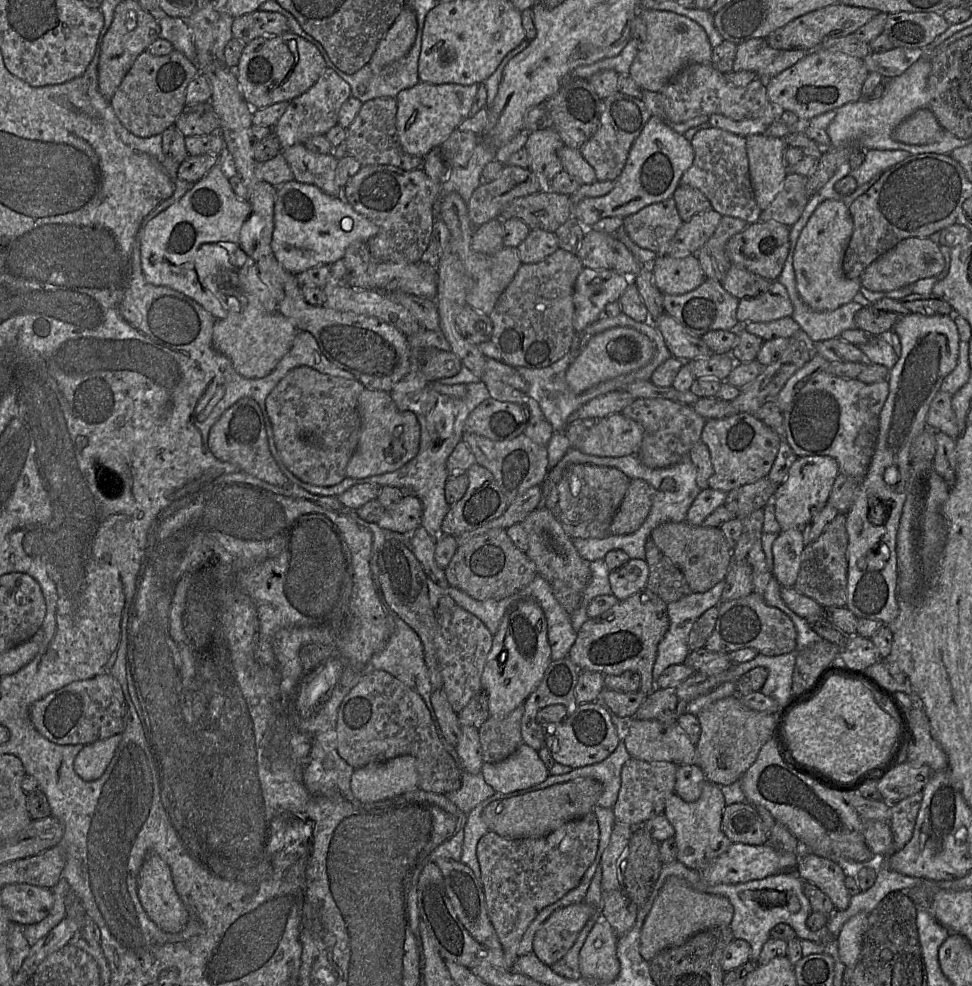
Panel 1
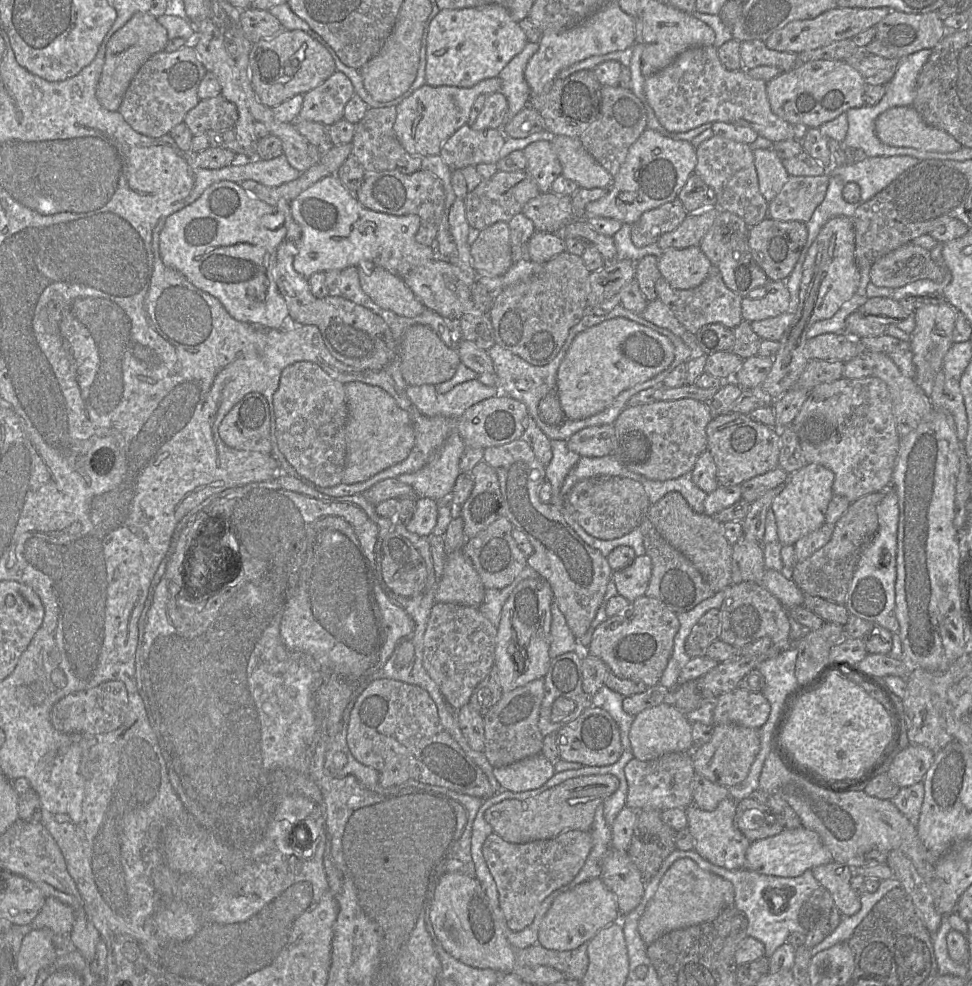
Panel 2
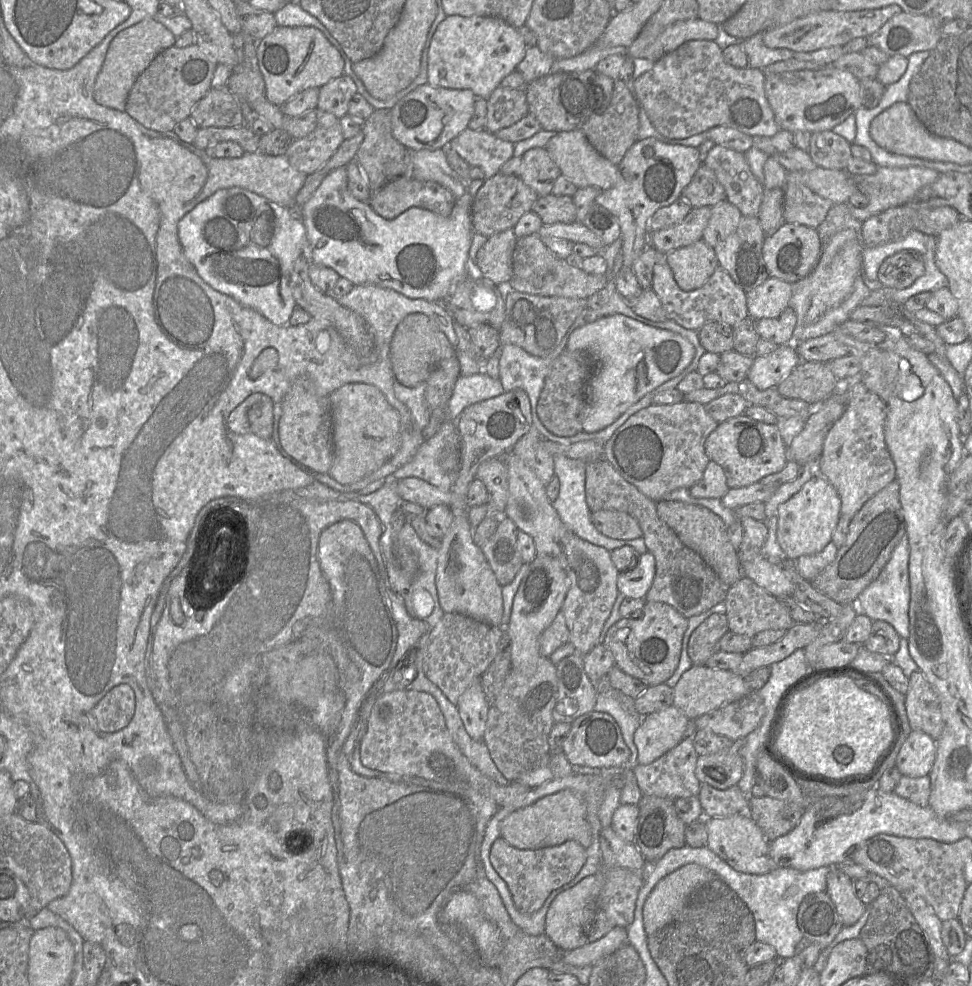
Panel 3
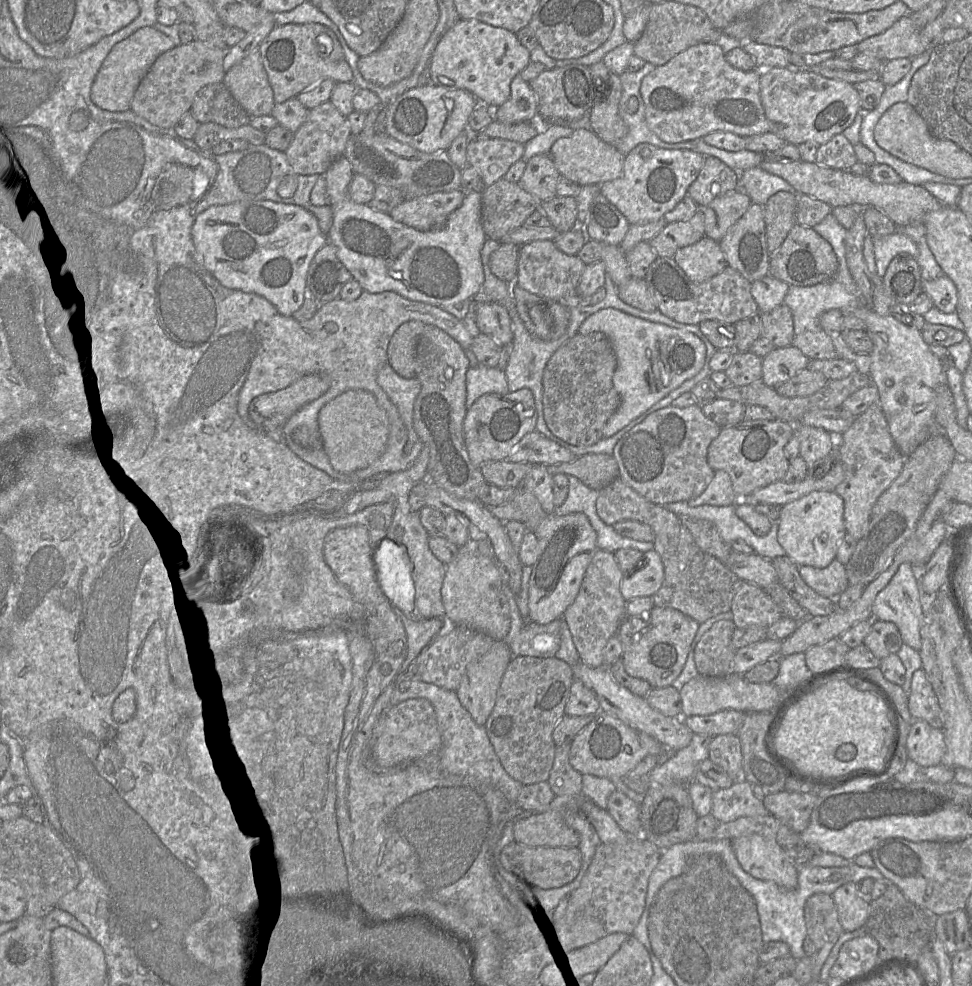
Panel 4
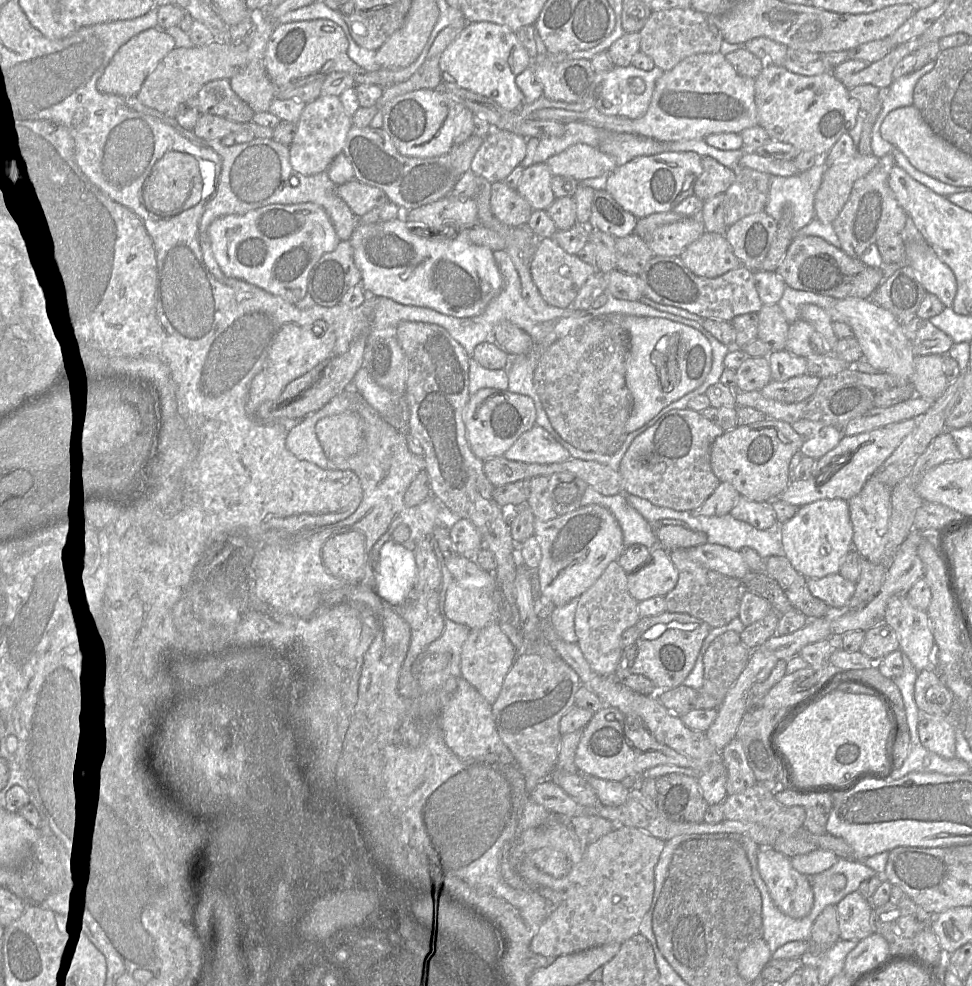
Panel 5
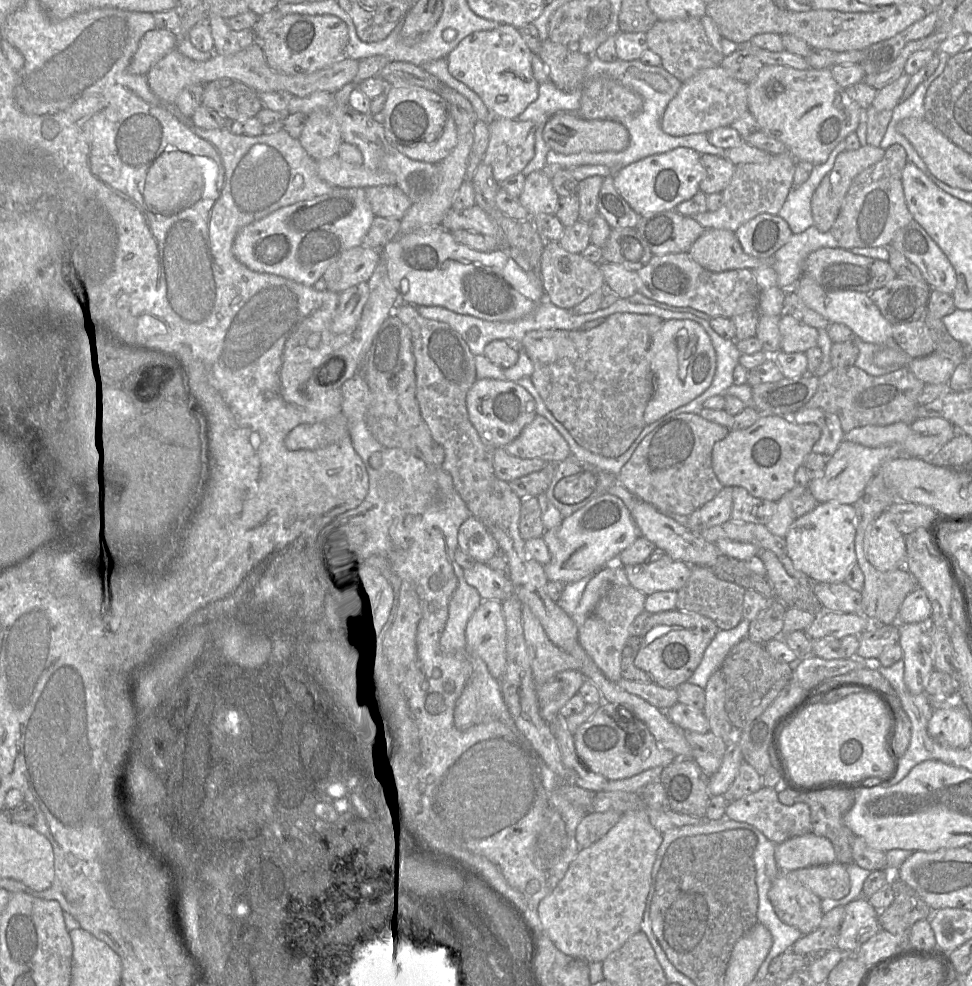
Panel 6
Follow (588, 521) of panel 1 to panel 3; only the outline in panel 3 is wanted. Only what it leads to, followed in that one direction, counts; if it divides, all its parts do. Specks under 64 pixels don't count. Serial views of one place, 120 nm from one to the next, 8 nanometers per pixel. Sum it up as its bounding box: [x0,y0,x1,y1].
[591,510,643,540]

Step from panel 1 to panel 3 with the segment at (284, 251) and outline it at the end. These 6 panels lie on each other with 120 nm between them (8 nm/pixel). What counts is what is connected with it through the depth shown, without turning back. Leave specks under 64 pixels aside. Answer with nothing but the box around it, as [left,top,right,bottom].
[298,167,474,302]

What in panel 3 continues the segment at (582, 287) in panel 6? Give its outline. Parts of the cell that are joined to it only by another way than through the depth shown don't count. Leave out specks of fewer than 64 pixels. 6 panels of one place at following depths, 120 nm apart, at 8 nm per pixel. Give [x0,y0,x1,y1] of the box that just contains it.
[513,234,560,280]

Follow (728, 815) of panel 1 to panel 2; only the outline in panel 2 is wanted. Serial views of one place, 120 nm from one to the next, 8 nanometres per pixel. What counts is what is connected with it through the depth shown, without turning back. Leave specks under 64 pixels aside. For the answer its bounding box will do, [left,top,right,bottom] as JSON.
[734,797,785,842]

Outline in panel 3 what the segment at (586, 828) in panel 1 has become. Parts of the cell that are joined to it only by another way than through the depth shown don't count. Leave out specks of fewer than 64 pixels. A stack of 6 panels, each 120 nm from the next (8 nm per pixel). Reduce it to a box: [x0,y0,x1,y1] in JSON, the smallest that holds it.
[490,839,586,913]

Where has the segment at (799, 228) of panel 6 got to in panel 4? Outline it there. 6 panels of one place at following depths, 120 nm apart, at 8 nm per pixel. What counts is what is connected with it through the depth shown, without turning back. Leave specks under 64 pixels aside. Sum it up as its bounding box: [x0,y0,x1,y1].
[739,166,795,206]

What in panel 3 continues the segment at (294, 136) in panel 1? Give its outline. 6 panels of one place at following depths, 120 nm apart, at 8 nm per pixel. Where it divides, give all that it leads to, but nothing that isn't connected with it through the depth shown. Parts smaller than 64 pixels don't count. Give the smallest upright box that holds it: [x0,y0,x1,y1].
[317,74,356,119]

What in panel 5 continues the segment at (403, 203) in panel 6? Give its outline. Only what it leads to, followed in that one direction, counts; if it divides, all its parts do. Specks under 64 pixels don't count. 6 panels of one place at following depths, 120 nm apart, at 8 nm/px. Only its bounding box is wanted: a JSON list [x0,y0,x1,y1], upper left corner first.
[337,179,390,218]

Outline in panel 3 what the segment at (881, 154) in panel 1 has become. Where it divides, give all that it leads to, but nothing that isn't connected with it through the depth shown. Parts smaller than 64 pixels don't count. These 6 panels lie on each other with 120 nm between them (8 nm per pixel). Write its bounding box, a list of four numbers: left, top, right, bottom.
[850,166,939,222]

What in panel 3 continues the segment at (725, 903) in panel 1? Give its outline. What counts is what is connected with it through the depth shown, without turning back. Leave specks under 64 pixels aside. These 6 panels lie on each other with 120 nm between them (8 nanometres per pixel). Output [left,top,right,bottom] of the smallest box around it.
[643,864,716,935]

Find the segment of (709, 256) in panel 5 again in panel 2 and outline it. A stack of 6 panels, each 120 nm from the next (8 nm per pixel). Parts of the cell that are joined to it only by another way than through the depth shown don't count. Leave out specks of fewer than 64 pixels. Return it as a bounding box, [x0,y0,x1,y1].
[658,246,712,289]

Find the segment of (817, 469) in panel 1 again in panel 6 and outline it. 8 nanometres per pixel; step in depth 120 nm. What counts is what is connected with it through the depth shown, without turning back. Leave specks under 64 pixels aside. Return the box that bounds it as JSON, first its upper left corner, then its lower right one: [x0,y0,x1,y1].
[784,502,857,583]

